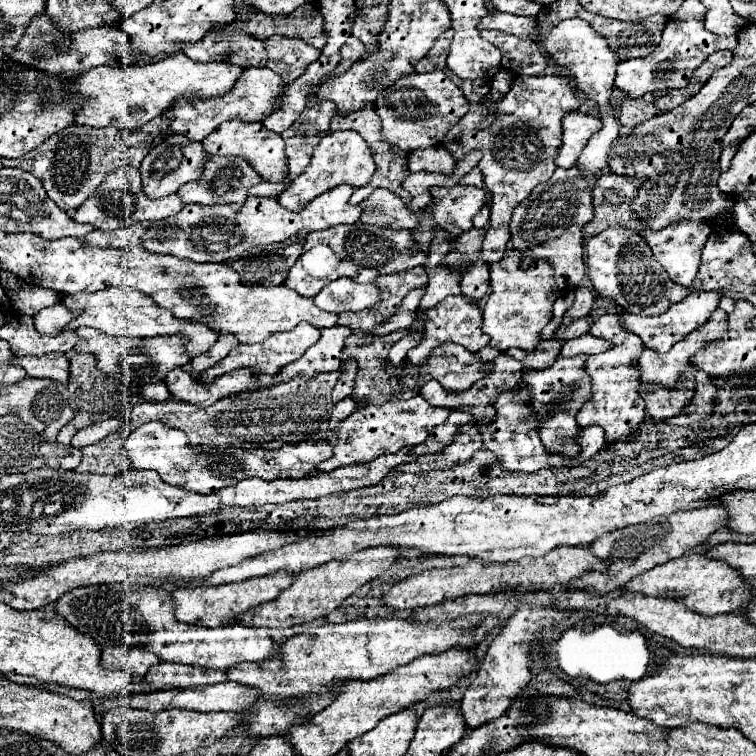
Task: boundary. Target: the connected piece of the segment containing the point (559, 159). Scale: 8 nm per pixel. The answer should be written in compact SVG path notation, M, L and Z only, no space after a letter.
M570 112L564 116L562 128L564 136L562 136L562 148L556 156L556 164L562 168L572 168L576 166L576 160L584 150L586 142L590 140L590 136L602 128L602 122L596 116Z

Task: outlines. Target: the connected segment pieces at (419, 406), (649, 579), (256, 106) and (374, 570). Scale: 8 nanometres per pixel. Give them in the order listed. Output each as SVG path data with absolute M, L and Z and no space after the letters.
M414 396L410 400L390 402L382 406L364 406L358 408L358 412L350 414L346 420L342 420L336 428L330 428L326 432L314 430L306 440L324 440L332 444L334 456L330 460L324 460L318 464L320 472L332 472L346 464L364 464L370 462L382 454L394 454L404 446L416 446L426 440L426 436L432 432L436 424L442 424L446 416L450 414L450 408L434 408L422 400L422 396Z
M686 554L680 558L674 558L666 564L660 564L630 582L622 588L622 592L632 594L644 594L644 596L666 596L672 600L680 600L686 608L702 614L702 616L716 616L726 612L736 612L740 606L754 598L754 592L744 586L744 580L726 564L718 560L710 560L702 554Z
M242 68L242 76L236 80L234 88L222 96L214 98L176 98L172 106L162 114L170 120L172 134L184 134L190 142L202 142L210 132L214 132L226 120L242 122L262 122L270 112L278 110L280 96L284 94L284 82L278 74L268 68Z
M374 546L374 548L364 548L360 552L354 552L354 556L348 556L342 560L330 560L322 566L300 572L296 576L294 584L290 588L282 590L274 598L274 602L262 604L262 628L270 628L270 626L272 628L292 628L296 624L304 624L304 622L328 616L350 594L354 594L356 588L364 586L366 582L378 578L384 570L388 570L396 558L400 558L398 548Z

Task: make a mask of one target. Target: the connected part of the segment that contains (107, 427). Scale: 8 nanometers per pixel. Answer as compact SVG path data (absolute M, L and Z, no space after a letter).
M106 420L106 422L100 422L100 424L94 424L94 426L88 426L88 428L82 428L74 438L72 438L72 446L76 448L86 448L88 444L94 444L102 438L106 438L108 434L116 432L118 430L118 420Z

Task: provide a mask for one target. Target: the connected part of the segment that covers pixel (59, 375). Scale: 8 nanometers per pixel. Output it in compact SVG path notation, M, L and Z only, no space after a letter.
M46 354L46 356L26 356L10 358L12 364L22 366L32 378L52 378L56 382L68 382L68 358L64 354Z

